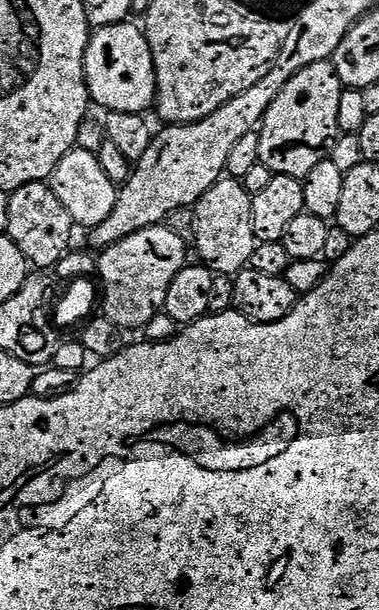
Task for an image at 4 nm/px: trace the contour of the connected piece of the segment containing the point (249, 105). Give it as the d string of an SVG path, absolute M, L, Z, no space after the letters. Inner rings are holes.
M270 81L260 82L247 92L235 96L223 108L198 122L166 125L166 130L154 137L147 152L137 161L129 181L120 187L117 203L103 224L92 231L101 248L116 245L124 238L146 230L148 226L162 225L176 210L184 206L196 207L197 201L226 173L231 148L260 127L279 88Z

